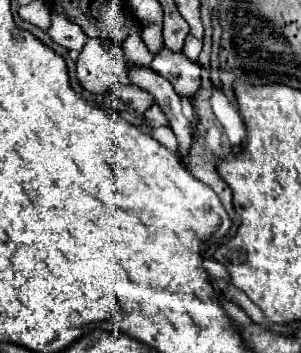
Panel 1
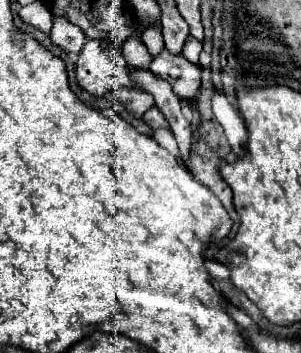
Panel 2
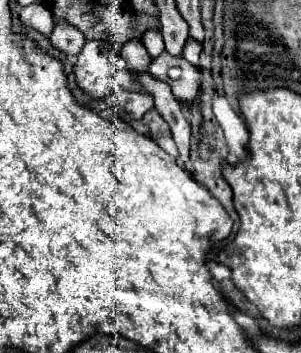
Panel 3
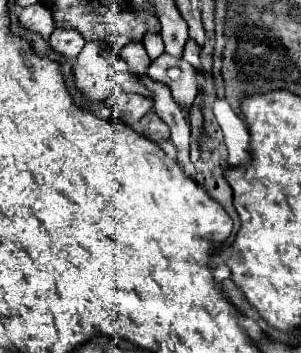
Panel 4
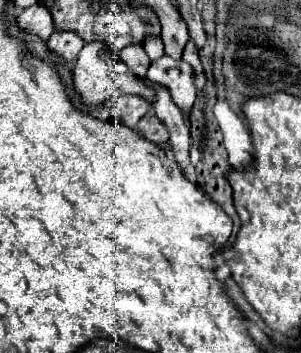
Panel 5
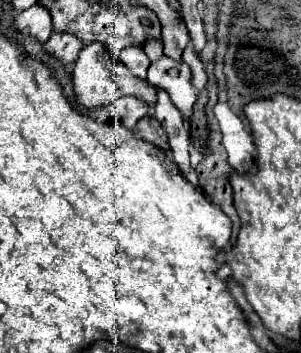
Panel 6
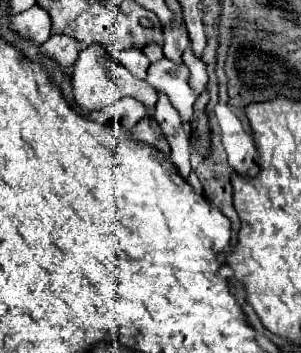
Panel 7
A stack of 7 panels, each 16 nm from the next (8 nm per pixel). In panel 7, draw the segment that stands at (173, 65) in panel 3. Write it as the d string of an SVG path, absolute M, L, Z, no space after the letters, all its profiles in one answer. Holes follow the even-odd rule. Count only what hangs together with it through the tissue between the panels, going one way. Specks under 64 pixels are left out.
M162 58L150 64L146 82L160 94L166 94L170 104L178 110L184 130L190 130L192 106L196 102L194 90L188 86L188 68L184 64L172 64L172 60Z

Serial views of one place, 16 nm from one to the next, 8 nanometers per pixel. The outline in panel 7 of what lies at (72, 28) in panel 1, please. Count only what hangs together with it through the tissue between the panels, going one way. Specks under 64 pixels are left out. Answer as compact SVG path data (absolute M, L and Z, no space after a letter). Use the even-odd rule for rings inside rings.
M50 36L48 42L44 42L40 46L40 54L52 58L54 62L60 64L64 74L70 74L70 66L76 62L78 58L78 44L76 40L68 38L68 36Z

